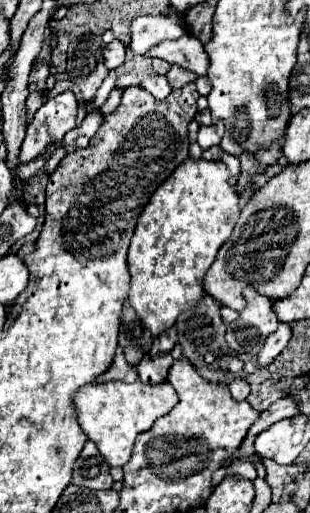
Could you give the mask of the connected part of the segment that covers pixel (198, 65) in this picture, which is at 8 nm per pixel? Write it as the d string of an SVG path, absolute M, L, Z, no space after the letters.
M185 33L183 37L173 41L161 41L157 47L151 47L147 51L147 57L165 59L167 63L189 69L195 75L205 75L209 67L209 55L205 53L203 43L191 33Z

